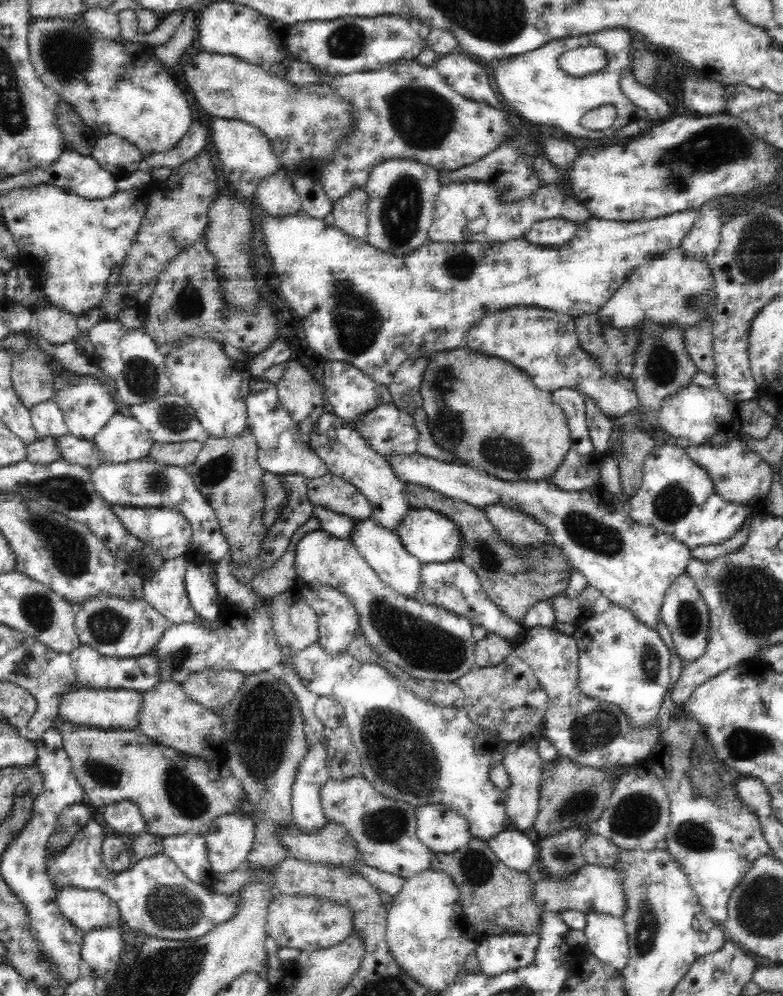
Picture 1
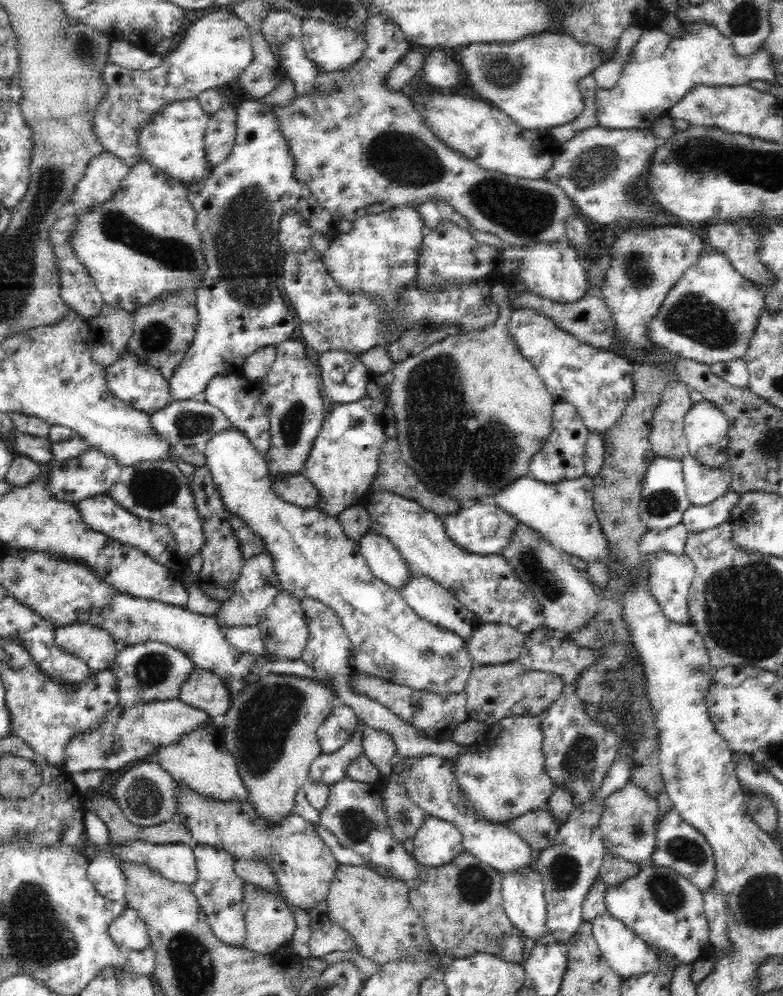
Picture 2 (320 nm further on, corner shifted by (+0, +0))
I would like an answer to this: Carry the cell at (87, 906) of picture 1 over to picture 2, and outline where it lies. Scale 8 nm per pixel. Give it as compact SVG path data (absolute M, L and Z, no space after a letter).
M130 906L110 923L108 932L116 946L127 954L143 951L151 944L144 917Z

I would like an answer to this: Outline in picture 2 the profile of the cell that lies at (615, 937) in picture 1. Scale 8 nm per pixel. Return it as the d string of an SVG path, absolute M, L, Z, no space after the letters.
M606 911L602 912L600 916L594 917L591 923L599 949L609 962L612 970L616 972L616 975L625 980L642 976L642 974L652 974L652 971L655 974L660 974L659 962L661 956L657 956L654 949L636 933L632 932L620 919Z

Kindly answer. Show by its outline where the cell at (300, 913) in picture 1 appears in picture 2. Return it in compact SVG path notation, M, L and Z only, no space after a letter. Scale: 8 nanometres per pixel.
M245 881L240 886L240 894L242 895L245 916L245 941L242 944L245 949L259 955L272 955L278 946L291 942L296 924L293 912L288 909L288 905L280 895L276 896L271 890L267 892L267 890Z

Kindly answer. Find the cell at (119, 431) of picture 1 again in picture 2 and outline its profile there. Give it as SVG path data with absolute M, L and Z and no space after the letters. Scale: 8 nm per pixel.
M88 449L76 458L53 466L52 470L44 475L44 483L57 502L77 506L86 498L108 494L120 473L121 466L116 463L116 459L103 455L98 449Z

